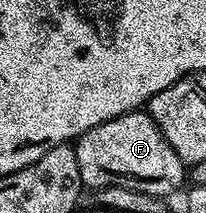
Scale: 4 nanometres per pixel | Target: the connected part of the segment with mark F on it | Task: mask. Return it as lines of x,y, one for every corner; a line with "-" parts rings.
145,109
128,111
114,119
103,121
103,125
95,125
95,129
83,133
81,138
76,140
75,146
79,161
79,177
86,188
122,187
135,189
139,193
168,197
175,194
180,189
181,182
186,182
187,179
186,164
182,163
175,149
171,149
163,133
159,133
155,121

